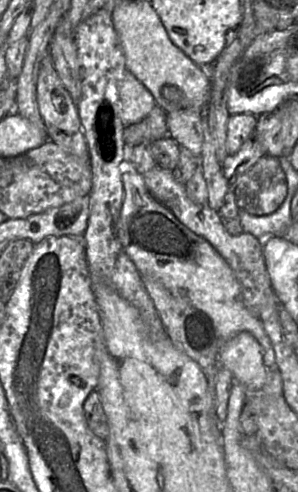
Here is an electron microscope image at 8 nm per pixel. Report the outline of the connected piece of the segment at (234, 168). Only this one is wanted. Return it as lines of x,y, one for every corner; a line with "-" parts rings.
254,135
232,155
228,155
222,163
223,175
229,185
233,185
250,167
265,156
265,150

